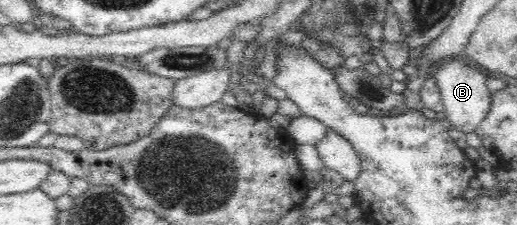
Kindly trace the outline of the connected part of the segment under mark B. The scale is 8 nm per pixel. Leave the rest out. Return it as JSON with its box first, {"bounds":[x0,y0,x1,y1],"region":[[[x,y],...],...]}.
{"bounds":[431,58,491,135],"region":[[[455,58],[445,60],[439,68],[434,67],[431,76],[436,81],[443,112],[451,122],[452,128],[459,130],[463,135],[475,132],[476,127],[485,119],[485,114],[489,111],[491,92],[487,87],[487,76],[471,64]]]}

